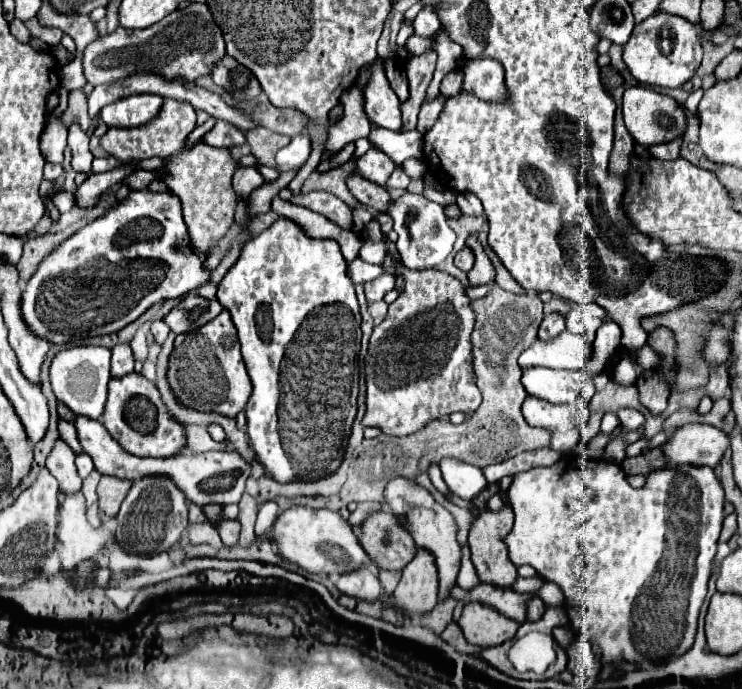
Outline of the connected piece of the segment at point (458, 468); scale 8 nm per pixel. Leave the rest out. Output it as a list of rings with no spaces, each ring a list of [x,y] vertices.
[[[454,458],[442,460],[440,470],[442,470],[446,484],[450,486],[450,492],[464,498],[464,500],[474,500],[490,486],[490,482],[486,480],[486,476],[480,468],[458,462]]]

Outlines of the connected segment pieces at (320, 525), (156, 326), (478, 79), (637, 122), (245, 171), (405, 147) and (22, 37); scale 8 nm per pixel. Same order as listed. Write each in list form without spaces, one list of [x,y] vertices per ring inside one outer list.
[[[296,506],[282,512],[276,518],[272,530],[274,530],[274,542],[280,548],[280,554],[310,574],[326,574],[326,576],[334,572],[348,574],[358,570],[364,564],[370,564],[370,556],[362,548],[350,524],[338,512],[326,510],[326,508],[312,510],[312,508]]]
[[[156,320],[156,322],[152,322],[152,334],[154,334],[154,340],[156,340],[158,344],[162,344],[162,342],[166,340],[168,332],[170,332],[170,328],[166,326],[164,320]]]
[[[480,58],[480,60],[466,60],[462,70],[466,70],[464,76],[464,90],[476,94],[482,100],[498,102],[504,98],[506,86],[504,86],[504,68],[500,62],[494,62],[492,58]]]
[[[638,86],[628,88],[624,92],[624,108],[622,108],[622,112],[624,112],[624,124],[626,124],[628,132],[642,146],[672,142],[672,140],[684,136],[686,126],[688,126],[686,114],[684,114],[682,106],[676,100],[672,100],[670,96],[658,94],[654,90],[648,90],[648,88],[638,88]]]
[[[240,168],[240,170],[236,172],[234,180],[236,180],[234,188],[240,192],[242,198],[248,196],[250,192],[254,192],[256,188],[260,188],[260,186],[264,184],[262,174],[260,174],[258,170],[254,170],[254,168]]]
[[[376,126],[368,140],[382,150],[398,168],[404,164],[406,158],[422,156],[422,134],[418,130],[412,132],[390,132],[380,126]]]
[[[15,18],[10,23],[10,32],[11,34],[20,42],[28,43],[30,39],[30,32],[26,28],[24,22]]]

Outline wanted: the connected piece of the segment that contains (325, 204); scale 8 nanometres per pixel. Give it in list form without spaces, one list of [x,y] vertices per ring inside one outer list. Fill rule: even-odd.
[[[312,192],[306,196],[300,194],[300,196],[292,196],[290,202],[324,214],[344,230],[352,228],[352,210],[334,194],[328,194],[328,192]]]

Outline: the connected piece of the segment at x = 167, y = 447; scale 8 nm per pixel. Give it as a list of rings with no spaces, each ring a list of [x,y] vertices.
[[[132,372],[118,380],[112,378],[108,390],[110,392],[102,414],[102,424],[124,450],[128,450],[134,456],[168,458],[180,454],[186,448],[186,428],[170,416],[158,388],[142,374]]]

